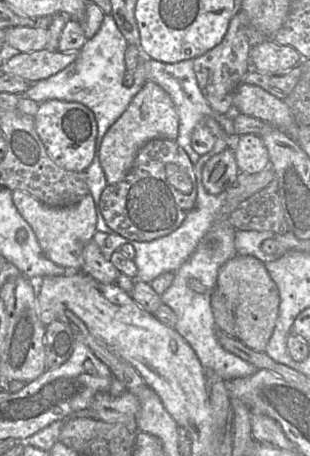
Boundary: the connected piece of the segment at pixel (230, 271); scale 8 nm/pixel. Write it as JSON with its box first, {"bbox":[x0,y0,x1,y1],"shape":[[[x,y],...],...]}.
{"bbox":[216,254,280,352],"shape":[[[236,254],[220,269],[216,288],[227,296],[233,307],[236,338],[251,349],[264,352],[274,332],[280,307],[279,291],[266,264],[253,256]]]}

